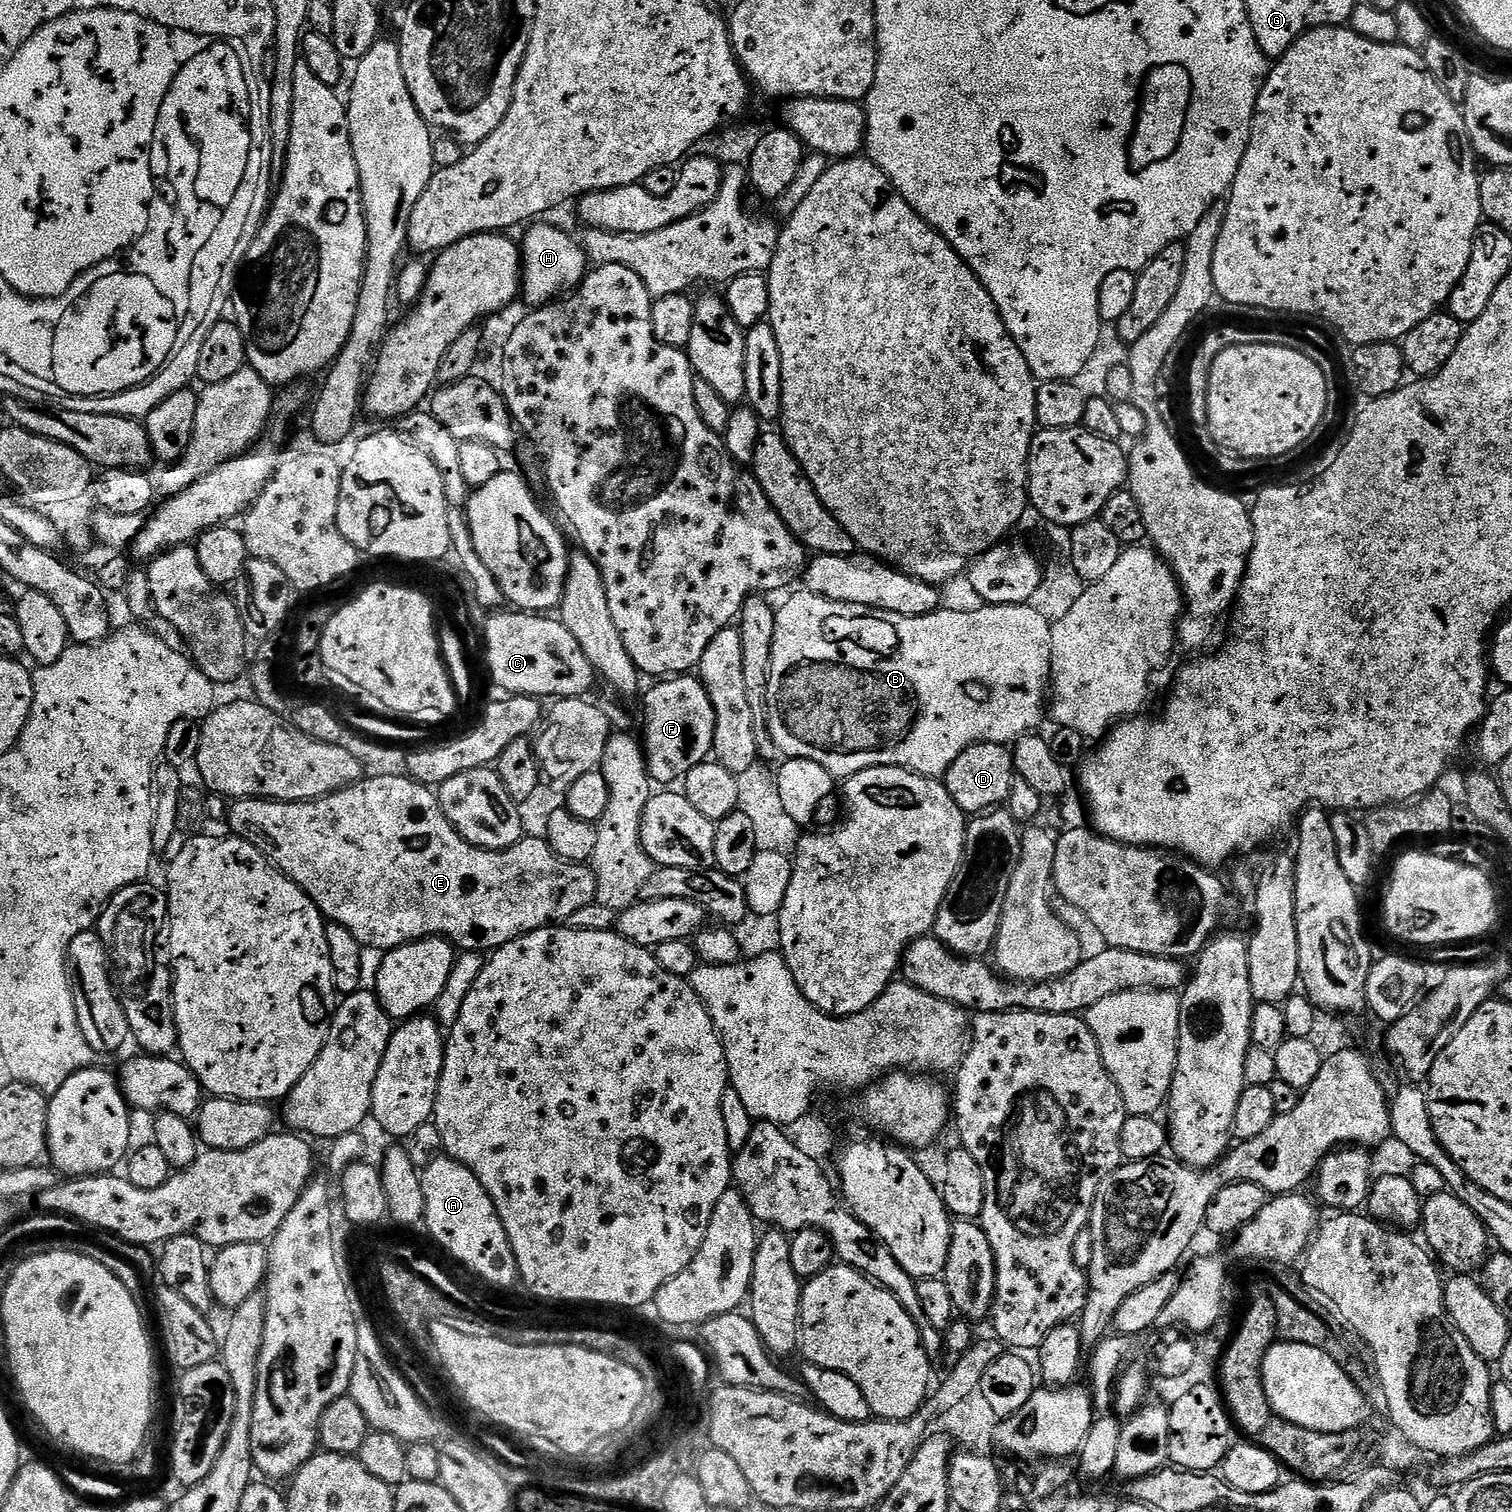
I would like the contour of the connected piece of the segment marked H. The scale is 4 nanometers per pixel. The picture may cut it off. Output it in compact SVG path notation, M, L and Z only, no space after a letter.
M544 222L533 223L522 239L522 300L532 304L528 306L543 306L575 289L590 268L588 255L577 237L575 240L552 224L540 223Z

